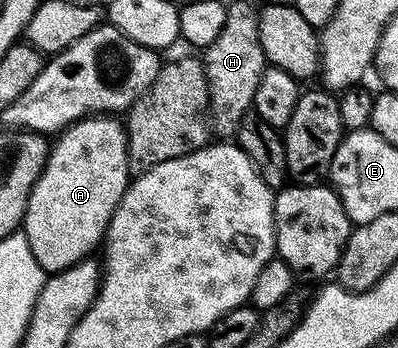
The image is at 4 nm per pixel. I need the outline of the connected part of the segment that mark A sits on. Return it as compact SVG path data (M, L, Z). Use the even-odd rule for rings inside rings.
M93 115L85 117L82 121L76 121L68 126L55 138L54 144L48 150L48 161L44 169L40 172L40 177L32 185L30 199L26 203L26 211L22 222L22 232L24 238L30 243L30 251L34 251L34 259L38 259L40 266L44 268L45 274L51 275L62 272L66 267L74 267L79 261L91 258L92 253L97 252L98 246L103 242L104 232L108 230L110 219L122 199L122 195L128 190L130 180L130 166L128 163L128 136L124 134L124 125L121 124L115 116L112 115Z

